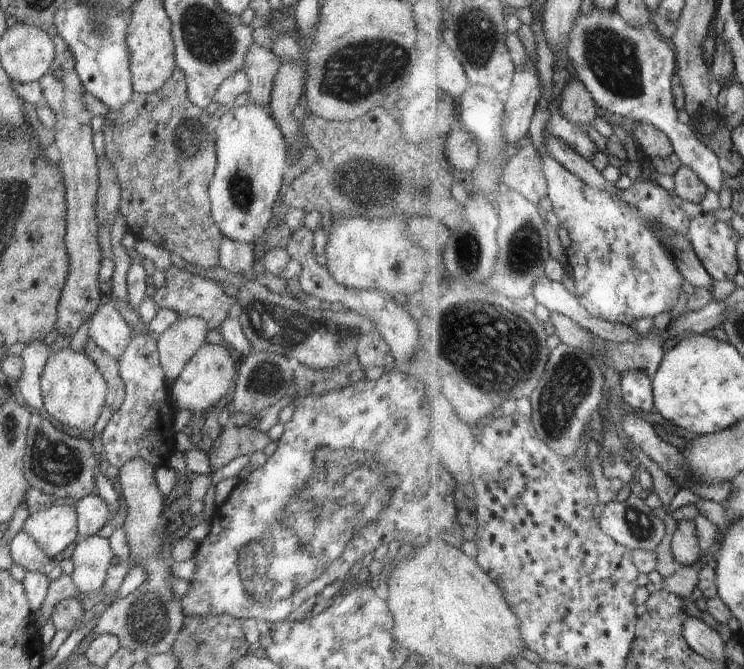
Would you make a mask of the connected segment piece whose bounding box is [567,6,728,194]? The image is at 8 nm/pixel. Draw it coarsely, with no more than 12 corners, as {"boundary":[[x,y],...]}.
{"boundary":[[618,7],[580,14],[567,54],[599,107],[667,132],[722,192],[720,157],[678,118],[670,42]]}

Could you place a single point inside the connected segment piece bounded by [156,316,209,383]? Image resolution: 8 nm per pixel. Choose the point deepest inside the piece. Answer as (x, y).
(178, 344)

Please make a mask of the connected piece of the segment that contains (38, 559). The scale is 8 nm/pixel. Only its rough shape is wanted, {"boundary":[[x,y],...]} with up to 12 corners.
{"boundary":[[24,530],[9,545],[13,563],[62,576],[59,562],[46,556]]}

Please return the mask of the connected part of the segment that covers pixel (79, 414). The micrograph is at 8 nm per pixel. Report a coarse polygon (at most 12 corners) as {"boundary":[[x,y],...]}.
{"boundary":[[83,351],[49,354],[44,413],[92,430],[108,384]]}

